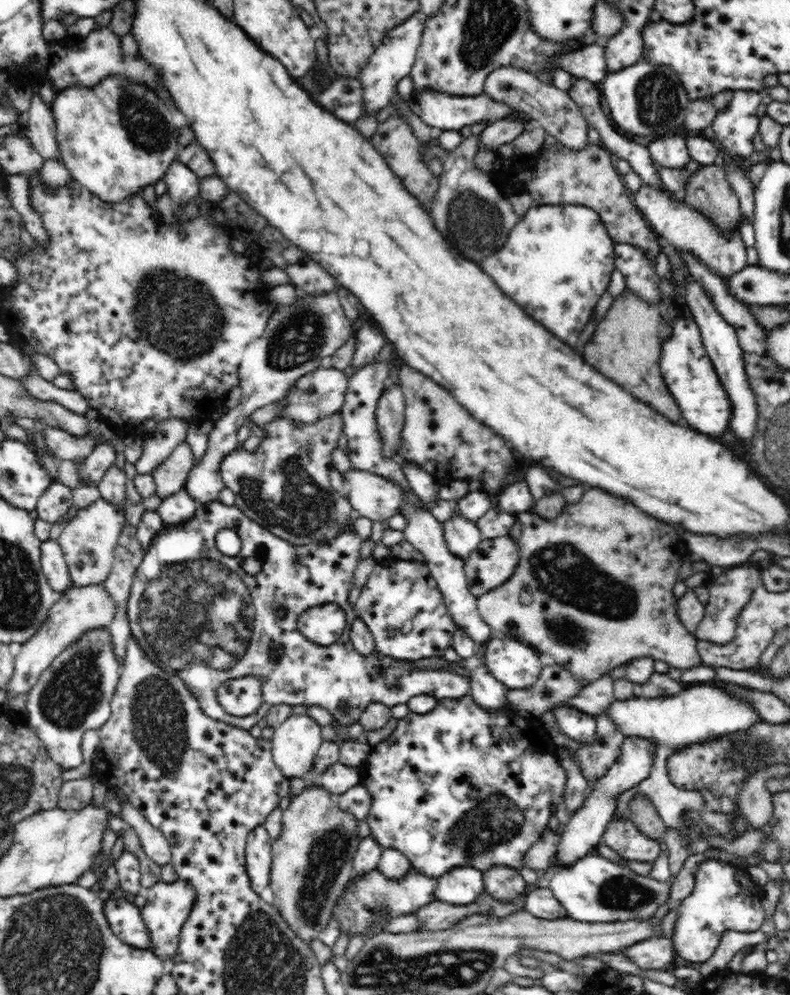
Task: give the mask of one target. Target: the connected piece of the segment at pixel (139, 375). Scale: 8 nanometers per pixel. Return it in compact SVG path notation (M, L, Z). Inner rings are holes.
M40 172L30 176L30 206L40 214L46 234L50 238L48 248L42 248L42 244L36 244L34 250L28 250L26 258L12 258L12 264L17 270L16 282L10 288L8 300L3 301L13 311L13 318L24 328L20 328L20 334L34 346L36 351L52 358L62 374L66 374L74 383L75 393L80 392L88 402L89 408L98 411L102 415L104 426L118 425L126 428L132 435L146 436L156 431L156 428L164 421L170 419L182 419L182 421L204 422L210 420L212 410L220 409L222 398L229 394L224 390L230 390L239 386L239 363L242 350L258 340L270 320L270 316L276 312L276 303L268 299L268 284L258 282L260 272L256 266L250 268L250 259L236 251L232 251L232 236L224 226L218 226L206 206L200 206L198 218L192 222L180 222L180 224L162 224L162 216L156 208L146 204L142 194L136 194L128 200L104 201L92 192L82 187L76 180L68 182L68 188L50 192L44 184L40 184Z

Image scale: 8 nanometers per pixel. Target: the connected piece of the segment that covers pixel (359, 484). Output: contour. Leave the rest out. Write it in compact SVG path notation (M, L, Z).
M348 470L342 478L348 482L348 501L358 515L382 522L399 513L403 494L396 483L360 470Z

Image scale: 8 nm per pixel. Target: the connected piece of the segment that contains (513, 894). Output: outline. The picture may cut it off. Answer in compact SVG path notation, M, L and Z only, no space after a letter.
M494 865L483 872L484 885L487 892L501 902L514 902L518 898L526 898L526 882L518 868L508 865Z

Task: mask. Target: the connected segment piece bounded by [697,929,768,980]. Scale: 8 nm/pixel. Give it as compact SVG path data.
M760 929L752 932L736 932L736 930L726 930L722 935L719 946L710 959L706 960L697 968L704 979L709 979L712 975L725 969L732 957L746 947L755 947L758 944L766 943L768 937Z

